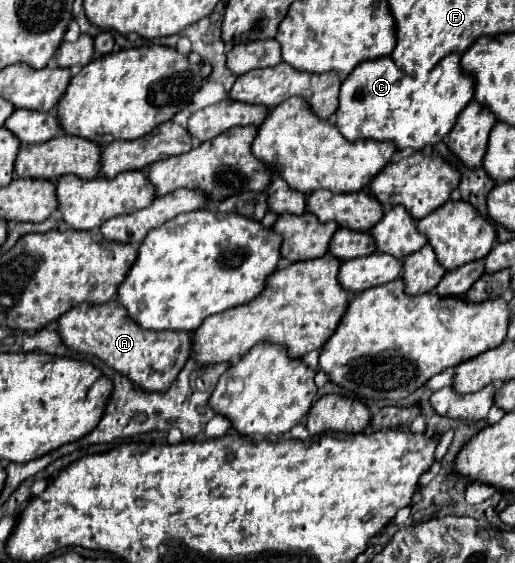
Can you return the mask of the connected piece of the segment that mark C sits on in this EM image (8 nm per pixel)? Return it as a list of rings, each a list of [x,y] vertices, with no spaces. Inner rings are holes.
[[[383,56],[379,60],[361,62],[341,84],[341,96],[339,96],[339,108],[335,112],[335,126],[341,130],[341,134],[349,140],[389,140],[395,142],[399,150],[413,148],[413,150],[425,150],[429,146],[435,146],[443,140],[443,136],[455,126],[455,120],[459,112],[473,100],[473,80],[461,72],[461,56],[445,56],[433,72],[427,74],[427,78],[417,76],[405,76],[395,64],[391,56]]]

